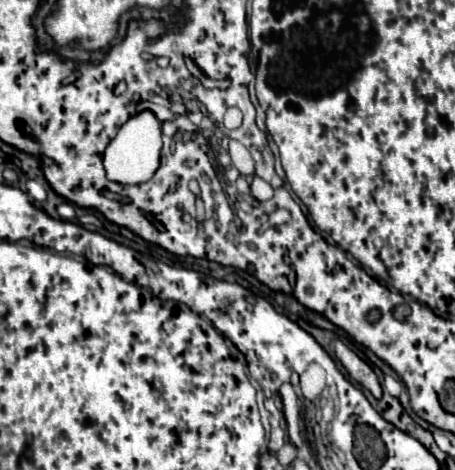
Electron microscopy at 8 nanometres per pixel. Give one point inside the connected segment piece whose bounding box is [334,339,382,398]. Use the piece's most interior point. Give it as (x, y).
(358, 369)

